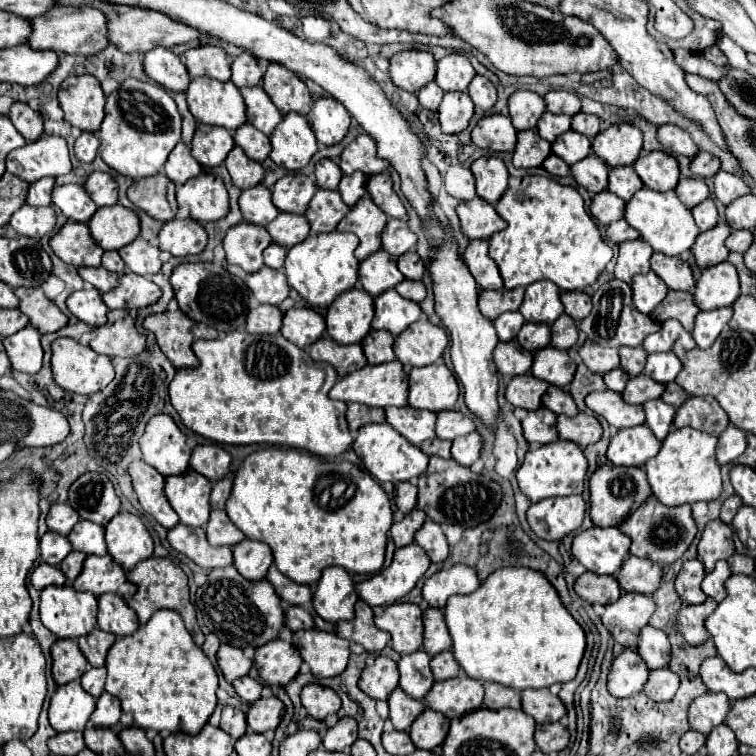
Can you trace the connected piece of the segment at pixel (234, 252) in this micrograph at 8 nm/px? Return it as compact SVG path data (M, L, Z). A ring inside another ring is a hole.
M241 221L237 227L231 227L223 239L223 249L227 253L227 261L233 265L239 265L245 273L255 273L263 267L263 249L273 243L271 235L267 233L265 227L253 225L247 221Z

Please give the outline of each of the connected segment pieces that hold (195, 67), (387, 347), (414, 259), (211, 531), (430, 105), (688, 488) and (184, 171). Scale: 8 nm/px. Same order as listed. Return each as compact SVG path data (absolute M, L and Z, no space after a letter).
M203 45L185 51L185 65L193 79L211 77L217 81L227 81L231 77L229 57L221 47L215 45Z
M371 329L367 333L367 337L361 341L361 347L365 351L367 361L371 365L379 365L379 363L387 363L387 361L395 359L393 343L395 343L395 337L389 331Z
M415 249L407 251L405 255L401 255L397 259L397 265L401 269L401 273L407 277L407 279L423 279L425 275L425 263L423 259L415 253Z
M211 511L211 519L207 523L207 539L213 547L219 547L219 545L233 547L239 541L243 541L245 535L231 523L225 511Z
M433 81L419 91L419 103L421 103L425 109L437 111L437 107L441 105L441 99L443 99L443 91L441 91L441 87L437 87L437 83L433 83Z
M673 429L663 441L661 451L645 463L647 479L653 489L653 495L667 507L677 507L697 501L715 501L721 491L721 473L715 459L717 437L697 431L697 429Z
M177 143L177 147L171 151L165 163L165 173L175 185L181 185L197 173L201 173L201 165L193 159L191 149L185 143Z

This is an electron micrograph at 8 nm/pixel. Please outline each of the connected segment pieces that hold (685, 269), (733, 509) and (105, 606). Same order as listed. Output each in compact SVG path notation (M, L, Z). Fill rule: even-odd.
M653 253L651 271L657 273L667 283L669 289L675 289L675 291L693 291L695 289L693 271L689 263L679 257Z
M733 495L733 497L729 497L725 503L723 503L723 507L721 507L721 521L723 523L731 523L731 519L735 517L735 513L737 513L737 509L743 505L743 501L741 501L741 497L737 497L737 495Z
M105 593L97 597L99 601L99 615L97 627L115 635L131 635L137 627L137 615L125 605L125 601L115 593Z

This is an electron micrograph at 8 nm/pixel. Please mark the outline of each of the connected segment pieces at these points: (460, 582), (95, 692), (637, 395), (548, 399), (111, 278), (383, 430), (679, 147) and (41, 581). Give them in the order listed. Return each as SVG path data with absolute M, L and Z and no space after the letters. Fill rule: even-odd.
M453 565L431 575L423 585L423 599L431 607L443 609L447 599L457 593L473 593L479 587L477 571L469 565Z
M91 667L91 669L87 669L87 671L83 673L83 677L81 677L83 689L85 689L89 695L93 695L93 697L97 699L97 697L103 693L105 675L107 675L107 669L105 669L105 667L99 667L99 669Z
M639 375L639 377L631 377L627 381L627 387L623 391L623 399L627 403L633 403L633 405L641 405L645 401L651 401L651 399L659 399L665 391L665 385L649 379L647 375Z
M553 385L549 387L549 391L547 391L545 397L543 397L543 405L545 405L547 409L551 409L553 413L557 413L557 415L573 417L573 415L579 413L579 409L577 409L573 397L569 395L569 391L565 391L565 389L561 389L561 387L553 387Z
M79 267L79 275L99 293L107 293L117 285L117 273L111 273L103 267Z
M389 423L361 427L361 431L353 443L353 451L359 455L365 469L381 483L385 483L385 481L399 483L399 481L417 479L419 475L423 475L427 471L427 463L429 463L429 457L419 447L411 445L403 435L399 435Z
M661 125L657 139L663 145L663 149L671 155L685 155L685 157L693 159L699 151L697 143L689 137L689 133L679 129L677 125Z
M39 563L35 567L35 571L31 573L31 583L35 585L35 589L43 589L49 585L65 585L67 579L63 575L63 571L55 565L47 565L47 563Z

